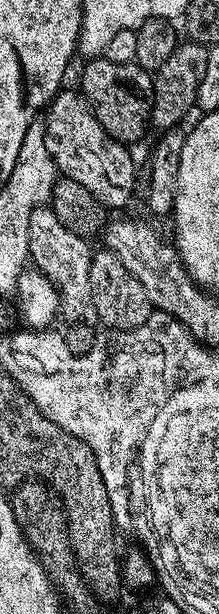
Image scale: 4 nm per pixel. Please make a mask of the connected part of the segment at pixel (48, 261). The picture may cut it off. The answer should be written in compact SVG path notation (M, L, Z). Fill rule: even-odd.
M49 206L35 208L29 218L27 231L30 263L45 273L59 289L59 306L64 317L71 322L91 322L96 319L93 306L93 290L89 290L89 268L93 248L82 236L73 234L61 222L57 222L57 214Z

